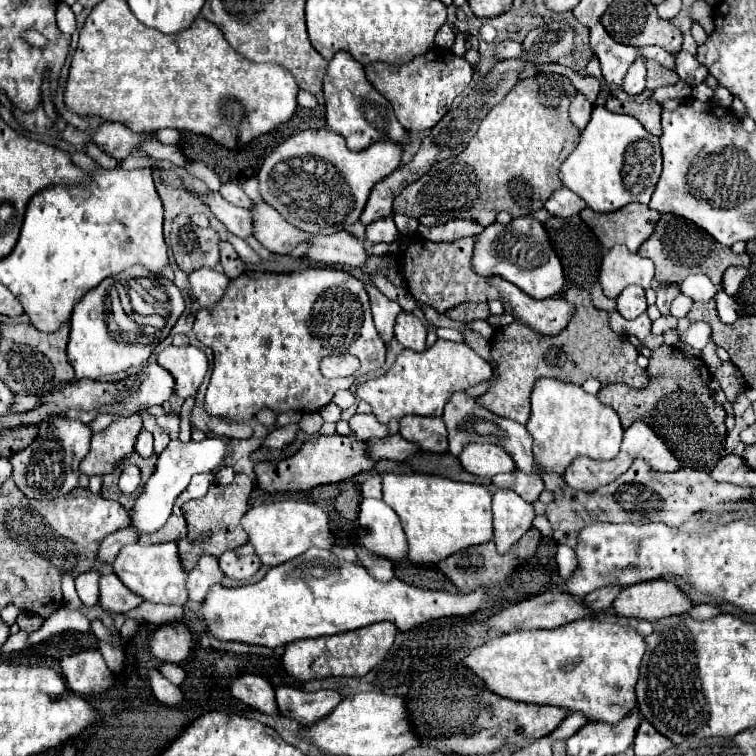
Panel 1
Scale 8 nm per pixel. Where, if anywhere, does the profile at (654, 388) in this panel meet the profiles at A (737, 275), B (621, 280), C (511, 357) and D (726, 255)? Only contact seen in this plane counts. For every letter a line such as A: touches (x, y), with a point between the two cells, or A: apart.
A: apart
B: apart
C: touches (629, 385)
D: apart

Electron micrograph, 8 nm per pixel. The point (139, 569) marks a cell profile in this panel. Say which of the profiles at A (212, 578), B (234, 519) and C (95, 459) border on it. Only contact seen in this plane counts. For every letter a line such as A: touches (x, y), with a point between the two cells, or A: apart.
A: touches (185, 586)
B: touches (180, 560)
C: apart

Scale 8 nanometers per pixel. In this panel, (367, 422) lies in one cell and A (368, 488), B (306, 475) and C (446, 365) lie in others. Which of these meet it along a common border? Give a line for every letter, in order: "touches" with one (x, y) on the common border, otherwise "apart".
A: apart
B: touches (358, 438)
C: touches (378, 419)

